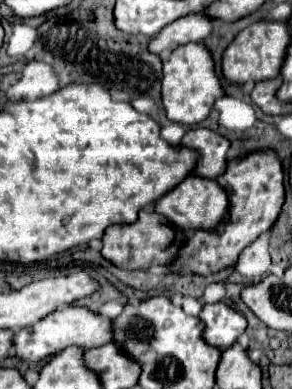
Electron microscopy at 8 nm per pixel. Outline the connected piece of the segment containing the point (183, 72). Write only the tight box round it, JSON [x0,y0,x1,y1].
[162,44,226,124]

